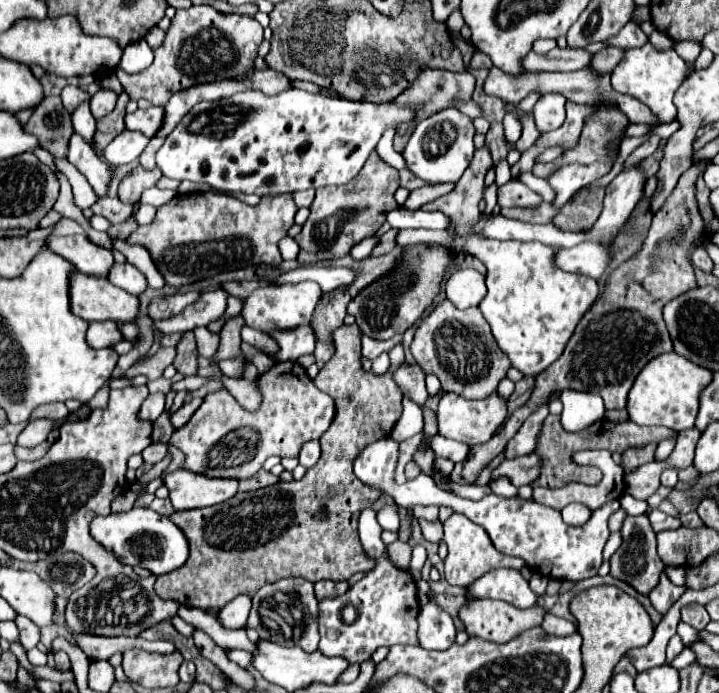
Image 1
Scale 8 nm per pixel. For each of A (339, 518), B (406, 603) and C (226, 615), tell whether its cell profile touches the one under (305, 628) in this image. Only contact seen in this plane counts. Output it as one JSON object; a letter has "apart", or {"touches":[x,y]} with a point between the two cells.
{"A":{"touches":[284,579]},"B":{"touches":[318,611]},"C":{"touches":[249,611]}}

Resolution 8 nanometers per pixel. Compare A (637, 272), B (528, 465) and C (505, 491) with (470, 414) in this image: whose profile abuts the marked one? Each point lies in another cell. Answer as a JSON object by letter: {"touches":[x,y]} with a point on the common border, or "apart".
{"A":{"touches":[492,435]},"B":"apart","C":"apart"}

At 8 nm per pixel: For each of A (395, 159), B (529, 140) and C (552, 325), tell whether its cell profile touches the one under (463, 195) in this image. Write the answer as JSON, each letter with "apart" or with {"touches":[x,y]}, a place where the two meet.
{"A":"apart","B":"apart","C":{"touches":[456,235]}}

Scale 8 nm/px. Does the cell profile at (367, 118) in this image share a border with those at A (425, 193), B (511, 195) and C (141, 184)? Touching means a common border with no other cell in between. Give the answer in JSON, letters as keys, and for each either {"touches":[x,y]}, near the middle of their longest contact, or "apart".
{"A":"apart","B":"apart","C":{"touches":[160,169]}}

